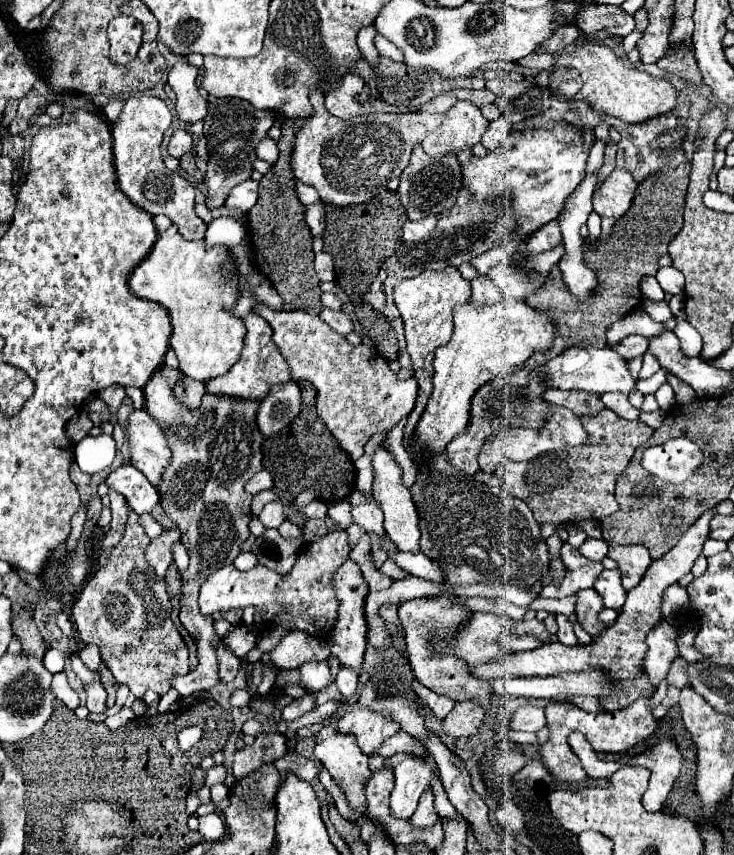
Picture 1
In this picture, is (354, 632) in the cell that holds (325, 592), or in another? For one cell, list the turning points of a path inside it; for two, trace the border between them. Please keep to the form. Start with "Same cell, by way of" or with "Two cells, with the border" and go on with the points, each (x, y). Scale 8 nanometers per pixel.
Two cells, with the border (328, 640), (338, 621), (340, 607), (333, 579), (335, 573), (342, 566), (349, 564)

